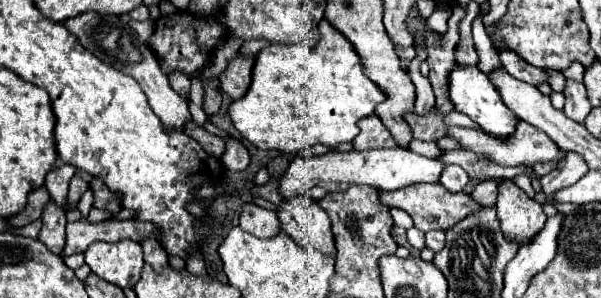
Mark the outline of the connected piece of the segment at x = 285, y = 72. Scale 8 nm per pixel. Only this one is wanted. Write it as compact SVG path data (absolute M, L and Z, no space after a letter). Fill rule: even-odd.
M328 20L318 24L320 40L316 46L300 44L270 44L258 52L252 84L248 92L234 100L228 108L230 120L234 128L256 148L260 150L278 150L286 154L298 154L314 144L338 146L344 142L352 142L358 136L358 122L370 114L384 100L384 92L370 84L368 76L362 70L360 58L356 56L352 44L330 26Z

